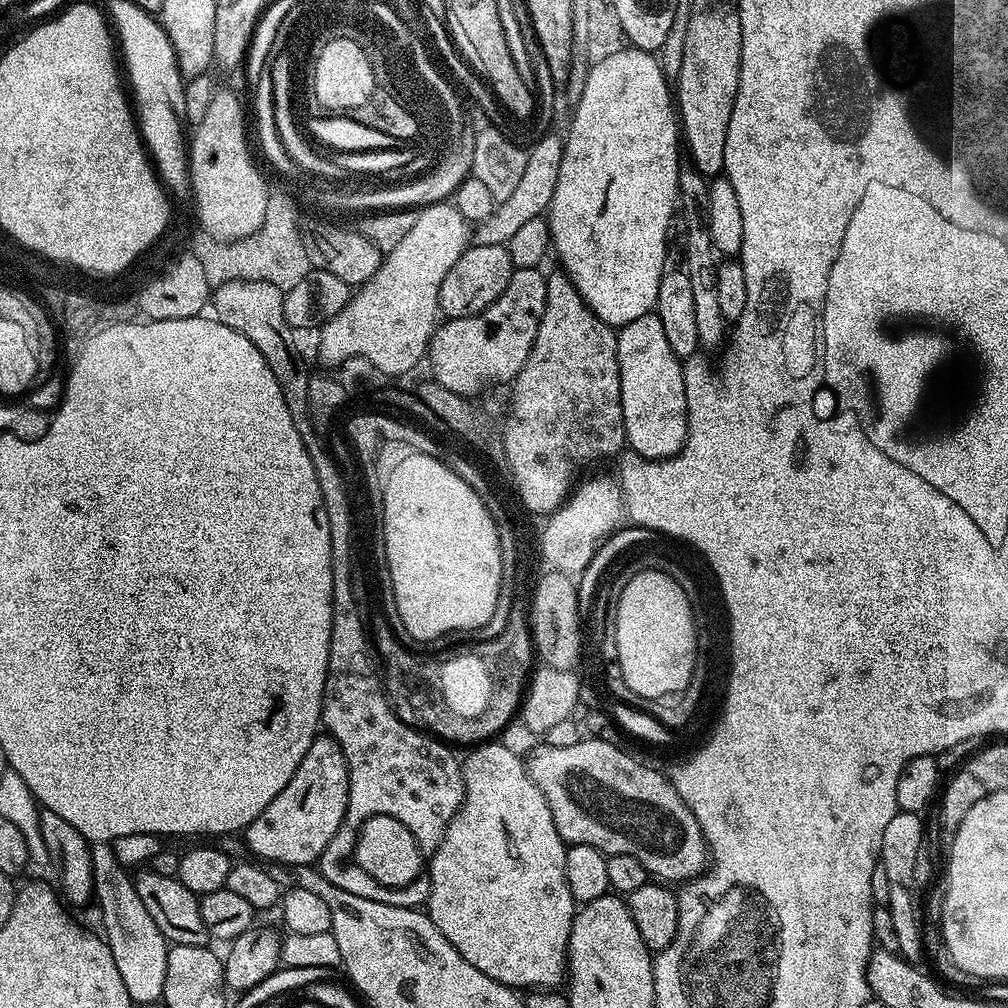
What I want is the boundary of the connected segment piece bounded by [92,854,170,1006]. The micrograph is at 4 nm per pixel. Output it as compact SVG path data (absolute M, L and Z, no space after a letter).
M100 854L92 858L92 864L96 867L94 900L100 903L100 920L104 923L103 939L110 954L114 954L114 966L118 966L118 974L122 974L126 994L130 994L133 1005L152 1004L155 1000L157 1003L163 997L166 986L166 958L170 942L162 930L158 930L154 918L150 918L142 898L138 898L136 882L129 869L109 860L103 860Z

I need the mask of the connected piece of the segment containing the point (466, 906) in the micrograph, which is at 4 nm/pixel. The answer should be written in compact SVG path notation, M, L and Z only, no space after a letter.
M484 742L479 746L473 747L472 752L463 761L462 767L464 769L464 806L460 809L455 820L452 821L452 825L448 827L447 834L444 835L444 841L441 842L439 846L436 847L435 852L432 853L430 857L430 863L432 865L427 865L426 868L426 878L430 882L430 890L428 891L428 898L426 901L426 911L429 918L434 922L434 926L438 926L438 930L442 930L442 934L456 947L458 954L462 954L462 958L466 958L466 962L470 962L470 966L478 966L478 970L482 970L482 974L486 974L490 978L494 978L500 984L507 984L509 988L513 990L556 990L565 983L566 980L566 965L568 963L568 939L570 938L570 930L572 929L572 920L576 916L578 911L578 901L570 894L570 886L566 882L566 854L568 853L568 848L562 837L558 834L558 830L554 826L554 818L552 817L552 811L550 806L546 802L546 798L542 794L542 790L532 781L531 776L528 774L528 770L525 761L520 760L520 756L512 748L507 748L504 744L496 744L497 742Z

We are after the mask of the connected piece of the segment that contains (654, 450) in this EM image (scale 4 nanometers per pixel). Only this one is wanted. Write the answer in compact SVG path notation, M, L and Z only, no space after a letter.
M654 314L634 318L616 332L616 349L627 447L644 460L668 460L678 455L688 437L684 369L681 357L674 355L666 342L662 322Z

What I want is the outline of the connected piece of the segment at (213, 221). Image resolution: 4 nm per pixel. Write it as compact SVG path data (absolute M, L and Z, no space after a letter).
M217 90L210 98L210 107L206 110L202 122L194 126L196 132L190 136L190 151L187 163L190 165L190 188L196 191L194 203L202 214L202 228L209 237L222 240L240 240L258 231L266 218L270 188L262 173L252 161L252 152L248 149L248 136L244 133L244 104L232 92Z

